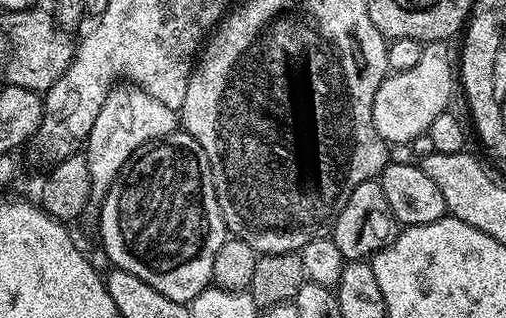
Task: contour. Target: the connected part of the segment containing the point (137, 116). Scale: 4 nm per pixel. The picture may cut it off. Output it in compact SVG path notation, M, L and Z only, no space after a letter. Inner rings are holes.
M119 83L108 89L105 103L93 119L93 127L85 142L85 156L91 180L91 197L101 199L109 191L113 179L125 167L125 163L148 141L156 141L176 132L176 110L165 107L157 99L130 83Z

